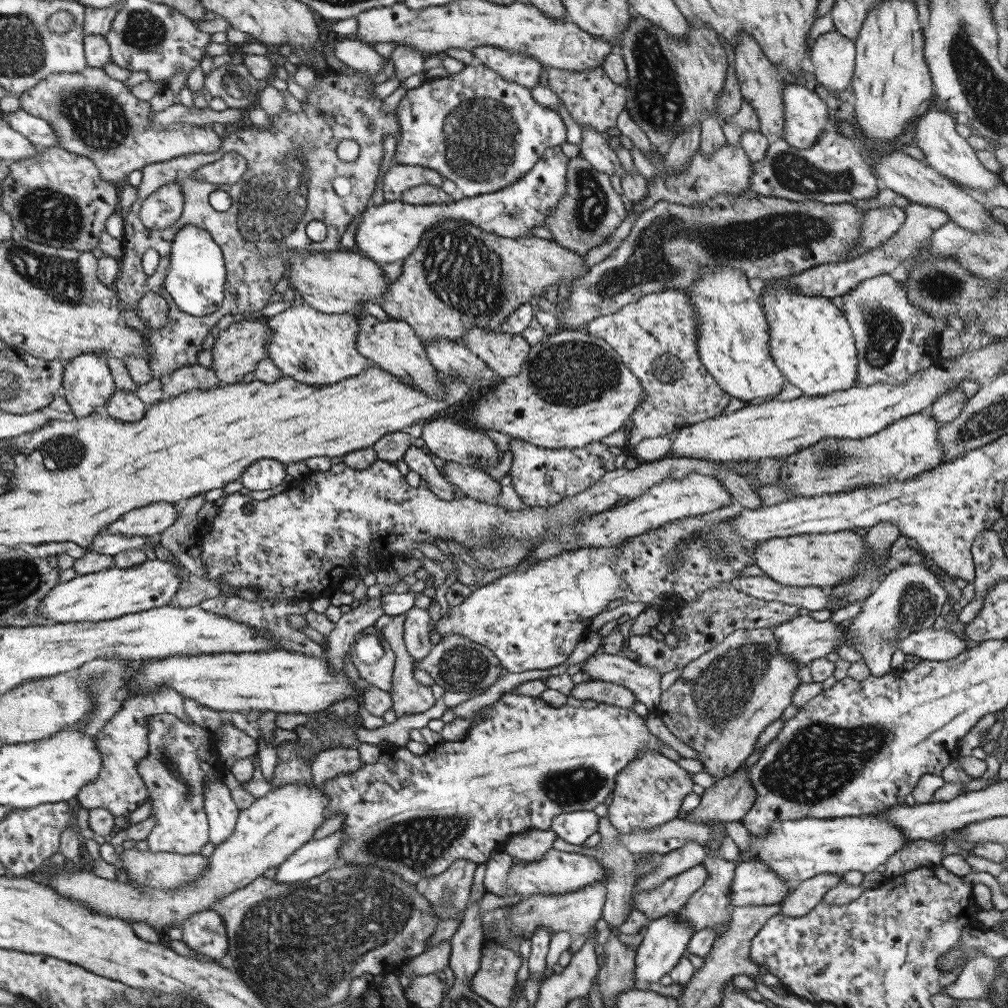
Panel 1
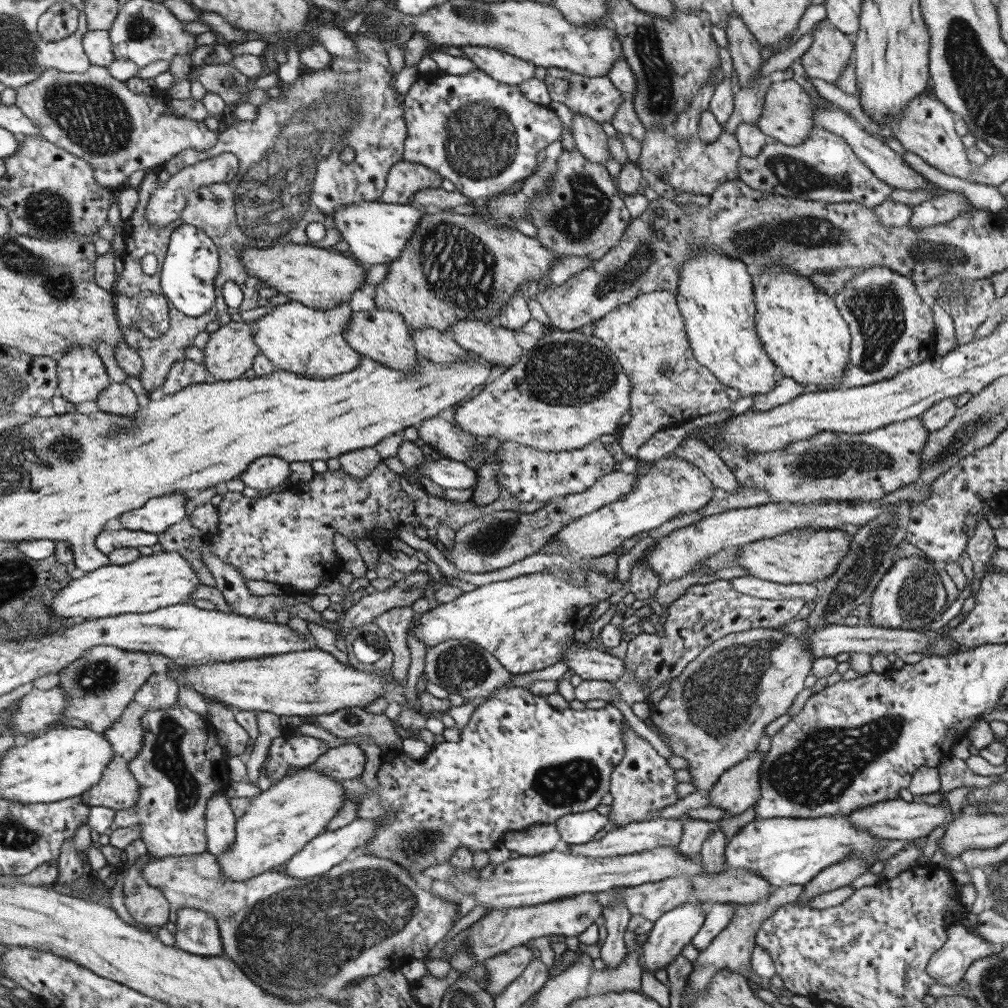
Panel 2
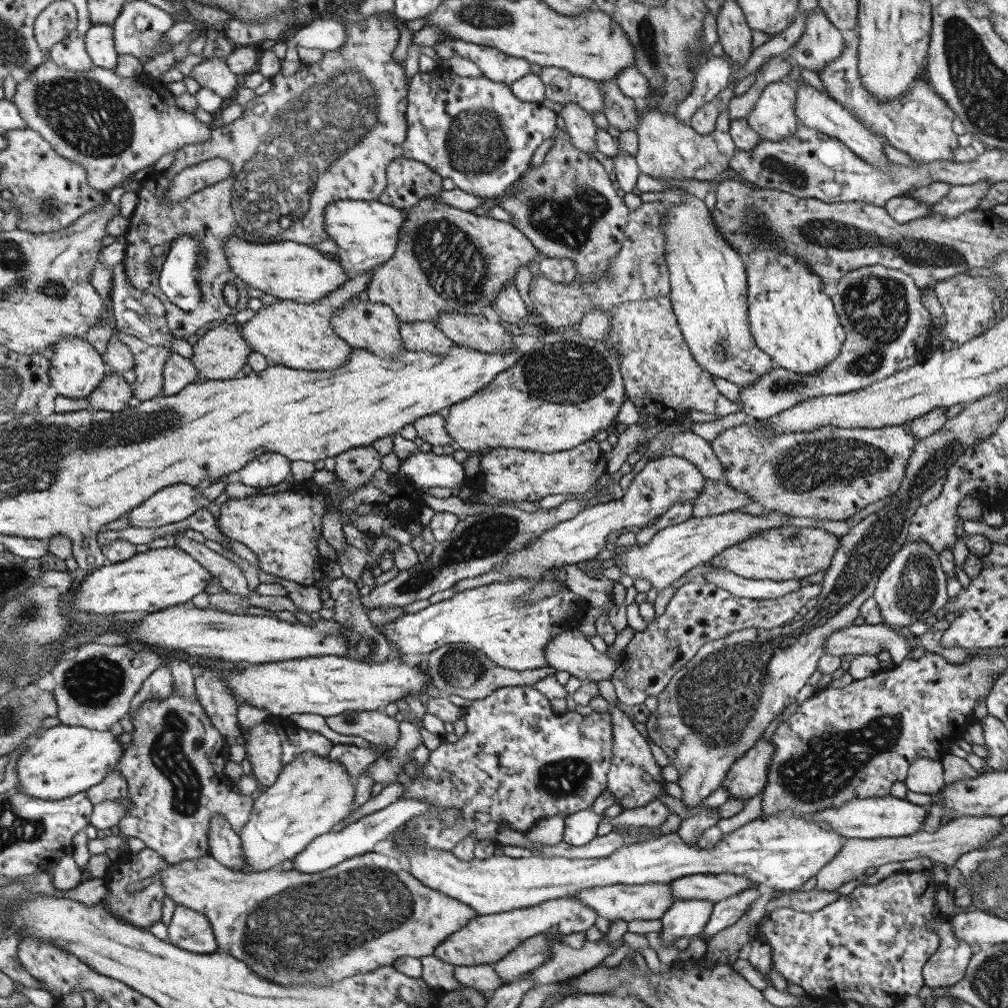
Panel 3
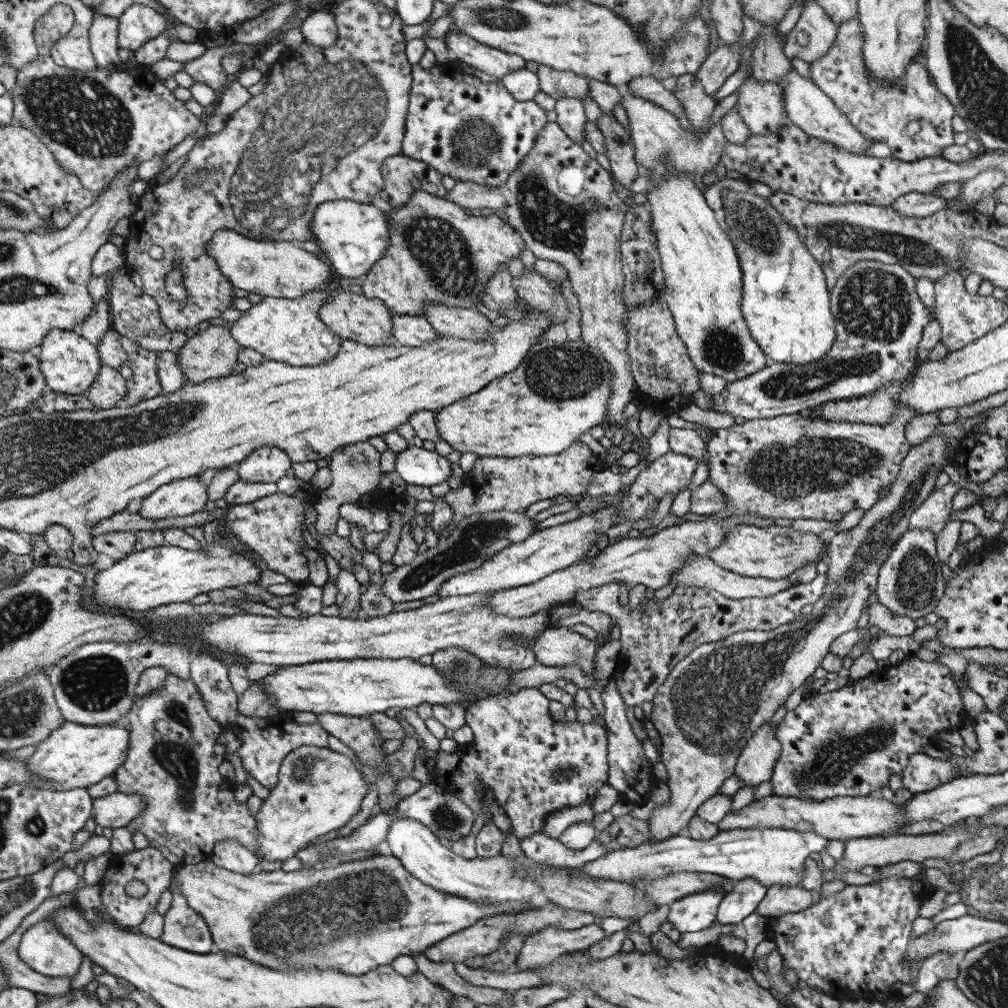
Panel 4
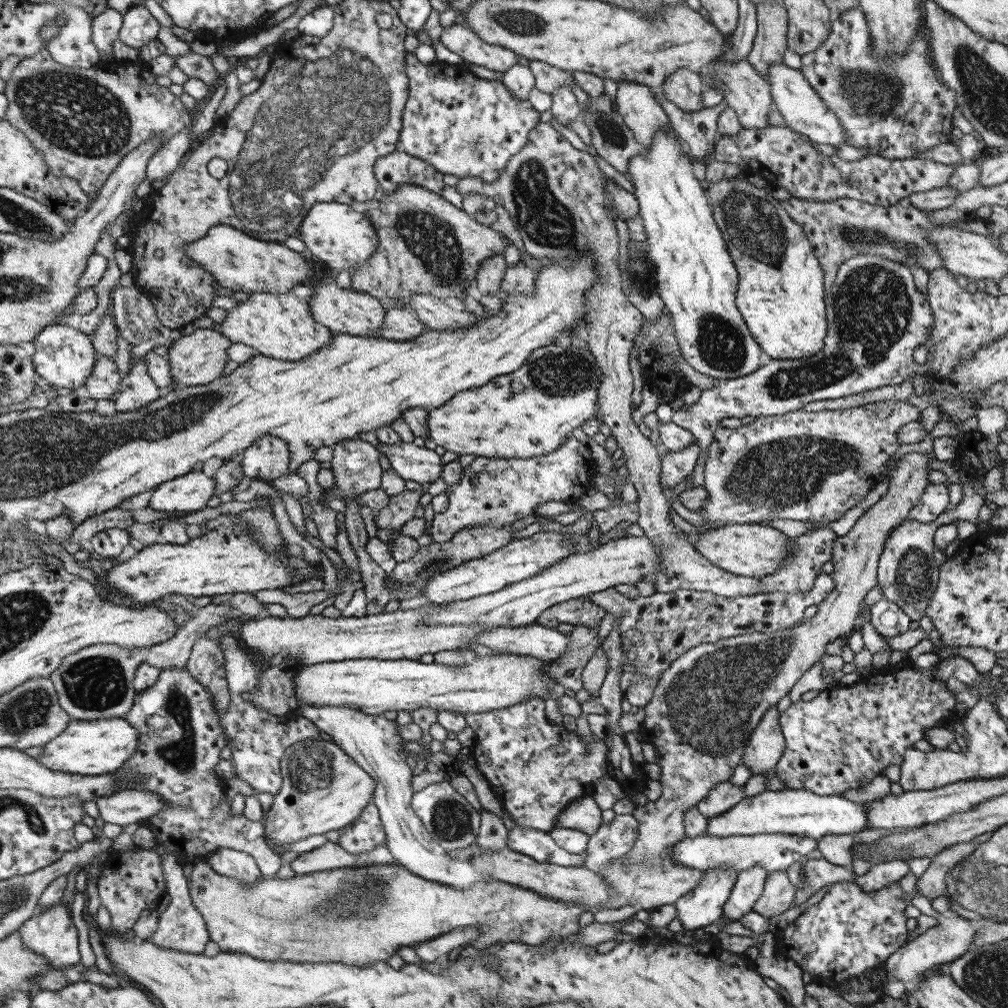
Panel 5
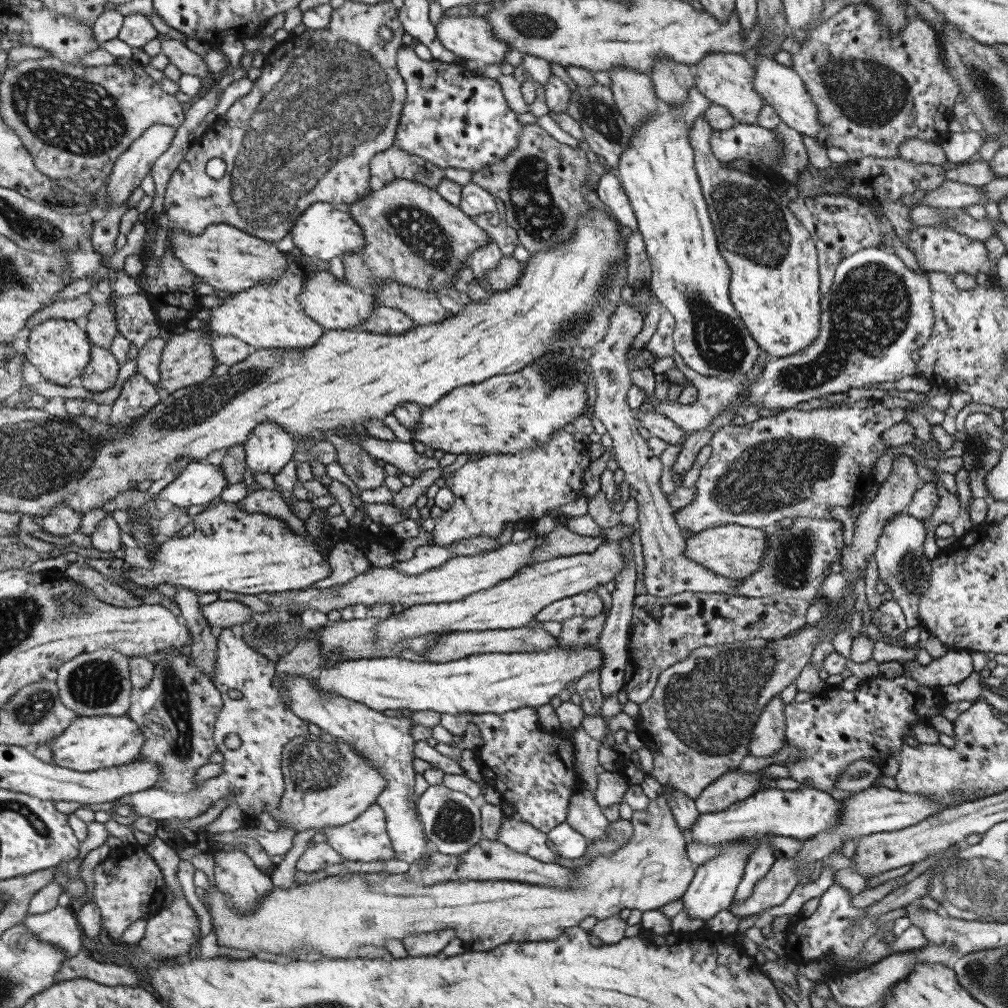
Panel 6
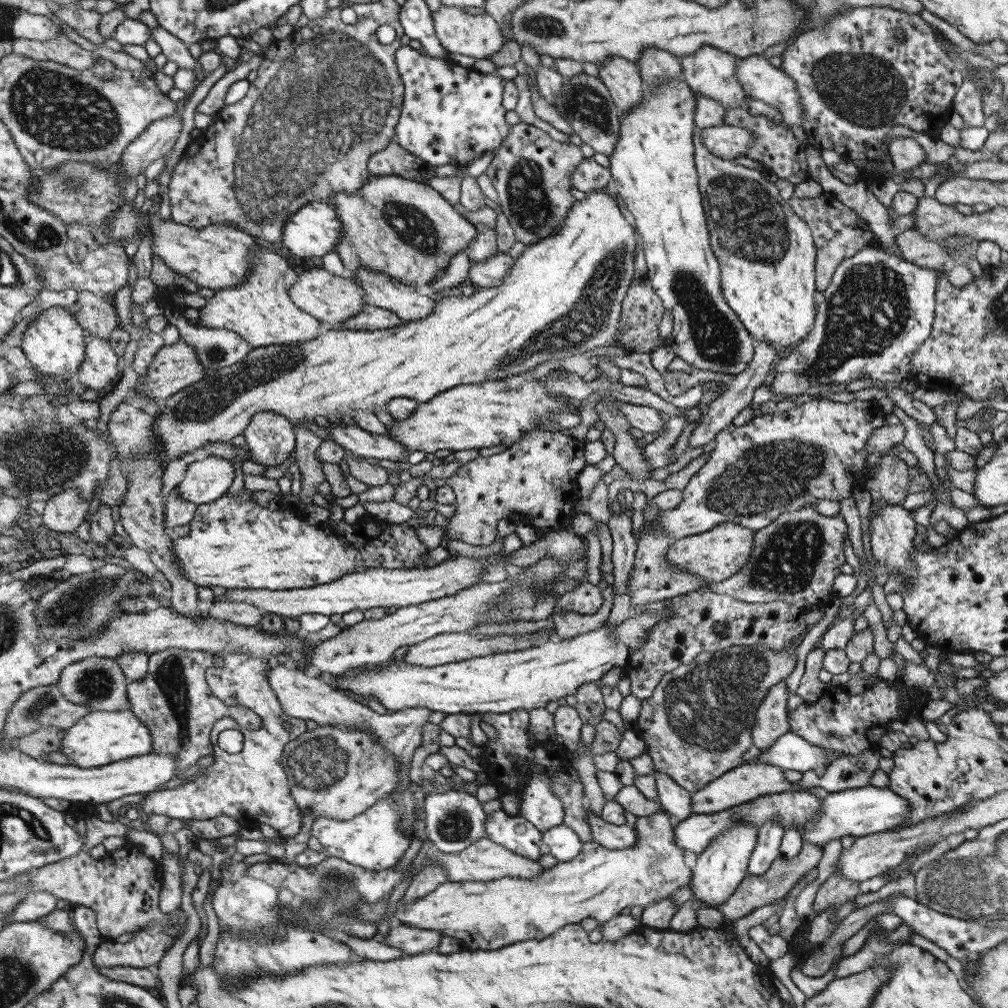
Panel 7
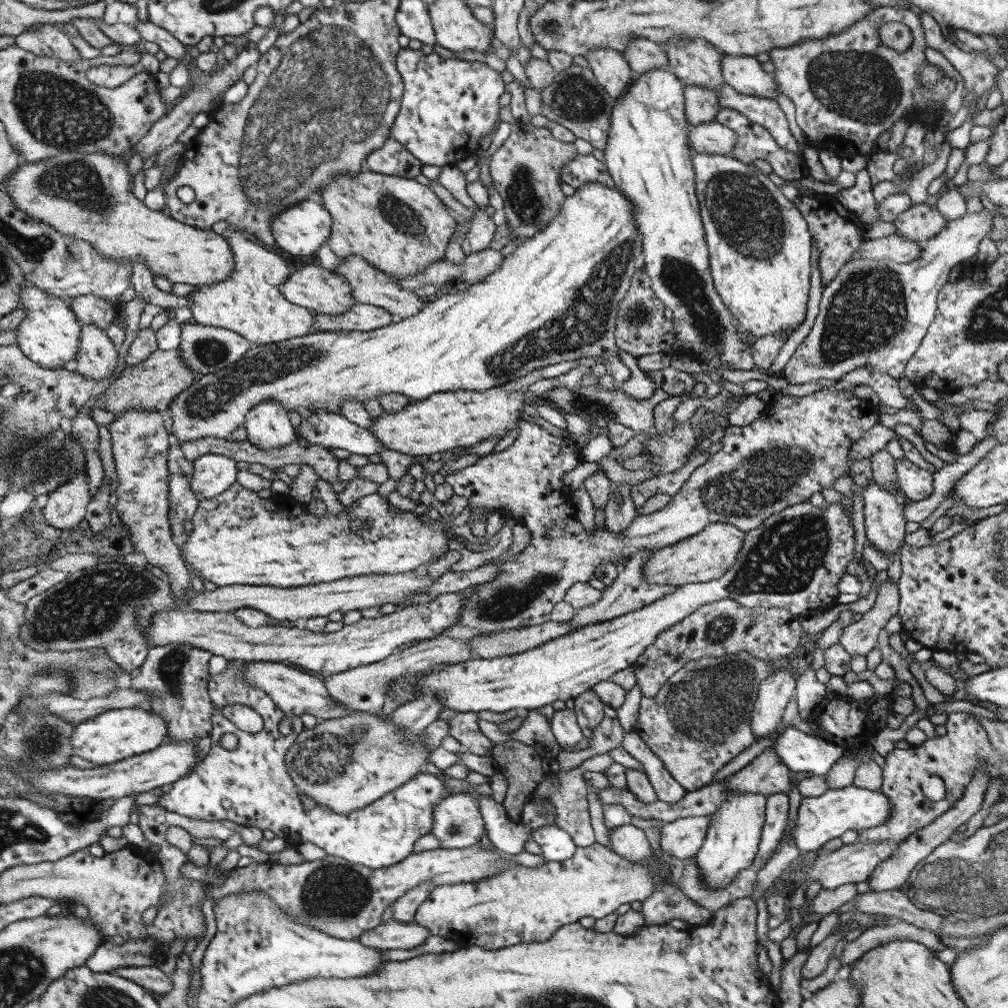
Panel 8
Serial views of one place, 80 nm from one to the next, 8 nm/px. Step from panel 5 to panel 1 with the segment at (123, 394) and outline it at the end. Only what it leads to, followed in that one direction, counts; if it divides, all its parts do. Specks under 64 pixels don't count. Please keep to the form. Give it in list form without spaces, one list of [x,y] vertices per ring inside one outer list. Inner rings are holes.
[[[328,68],[327,72],[317,75],[314,86],[305,87],[308,99],[300,102],[299,112],[290,112],[283,109],[279,114],[268,115],[269,129],[259,127],[241,126],[239,129],[226,138],[221,139],[219,148],[212,153],[184,154],[165,162],[155,162],[144,166],[140,171],[142,177],[136,187],[136,199],[129,207],[129,213],[123,219],[123,258],[121,259],[121,273],[114,288],[118,292],[122,301],[125,319],[134,327],[134,330],[142,332],[147,339],[147,353],[149,353],[148,369],[153,378],[159,379],[160,375],[170,374],[175,369],[190,365],[197,361],[197,352],[204,349],[205,335],[209,334],[211,327],[225,314],[246,314],[260,310],[269,303],[269,296],[273,294],[274,285],[280,280],[283,270],[285,270],[286,260],[289,260],[289,252],[297,250],[301,256],[309,252],[329,252],[340,249],[342,233],[352,218],[357,217],[369,206],[369,200],[375,181],[379,176],[379,166],[383,158],[383,139],[387,134],[392,136],[397,143],[400,137],[400,126],[394,111],[384,113],[382,111],[382,100],[377,99],[371,93],[372,77],[365,71],[356,70],[353,75],[343,71]],[[226,152],[238,152],[244,159],[247,168],[241,178],[233,184],[211,184],[193,180],[191,173],[205,163],[219,160]],[[176,181],[181,188],[183,195],[183,205],[181,215],[171,227],[156,230],[147,229],[139,221],[139,212],[142,201],[145,197],[157,190],[164,184]],[[213,190],[223,190],[229,195],[231,206],[226,212],[217,212],[208,204],[207,196]],[[316,220],[320,221],[327,228],[327,234],[322,242],[311,242],[305,235],[307,223]],[[183,226],[197,226],[207,232],[211,239],[221,250],[226,271],[224,284],[224,297],[221,306],[215,312],[207,316],[191,316],[181,312],[167,293],[163,291],[162,280],[165,278],[167,266],[167,254],[170,253],[170,245],[173,236],[183,228]],[[148,249],[155,250],[159,254],[157,269],[154,274],[144,275],[140,266],[143,253]],[[147,293],[161,295],[166,300],[168,313],[166,323],[156,330],[148,330],[146,321],[141,320],[134,313],[134,306]]]

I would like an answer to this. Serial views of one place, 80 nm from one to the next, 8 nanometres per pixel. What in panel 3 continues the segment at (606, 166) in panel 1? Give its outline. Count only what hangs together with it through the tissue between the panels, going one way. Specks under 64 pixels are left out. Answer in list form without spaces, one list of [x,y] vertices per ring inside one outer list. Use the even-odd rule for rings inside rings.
[[[575,103],[562,105],[557,116],[563,120],[563,129],[575,148],[591,156],[595,151],[595,125],[590,114]]]

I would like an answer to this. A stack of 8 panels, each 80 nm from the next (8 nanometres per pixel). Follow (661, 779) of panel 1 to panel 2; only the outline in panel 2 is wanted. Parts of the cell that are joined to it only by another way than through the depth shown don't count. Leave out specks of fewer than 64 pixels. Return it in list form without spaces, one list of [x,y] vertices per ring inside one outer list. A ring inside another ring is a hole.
[[[621,726],[621,735],[625,750],[621,762],[610,772],[608,792],[612,796],[609,818],[610,828],[623,828],[631,822],[651,820],[651,813],[677,802],[674,786],[678,782],[673,779],[667,760],[658,756],[651,746],[632,732],[628,726]]]

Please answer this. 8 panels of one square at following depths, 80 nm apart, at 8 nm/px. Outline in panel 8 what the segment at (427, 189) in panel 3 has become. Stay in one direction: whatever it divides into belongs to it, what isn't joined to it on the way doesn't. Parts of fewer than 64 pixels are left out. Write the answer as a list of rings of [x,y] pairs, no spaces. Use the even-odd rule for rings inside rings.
[[[389,137],[377,149],[364,158],[363,167],[374,173],[413,179],[421,172],[421,162],[403,148],[399,142]]]

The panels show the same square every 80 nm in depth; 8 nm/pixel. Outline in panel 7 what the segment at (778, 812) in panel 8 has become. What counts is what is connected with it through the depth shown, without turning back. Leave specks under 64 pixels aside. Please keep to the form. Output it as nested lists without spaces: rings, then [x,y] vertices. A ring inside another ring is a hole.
[[[765,822],[757,832],[757,839],[753,847],[747,873],[752,875],[763,874],[780,854],[779,843],[783,836],[783,828],[779,822]]]

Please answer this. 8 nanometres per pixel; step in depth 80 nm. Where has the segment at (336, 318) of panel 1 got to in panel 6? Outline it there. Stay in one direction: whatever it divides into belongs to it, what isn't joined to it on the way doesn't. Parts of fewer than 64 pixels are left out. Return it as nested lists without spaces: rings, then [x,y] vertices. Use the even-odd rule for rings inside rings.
[[[283,272],[283,276],[271,286],[251,286],[245,292],[223,298],[221,304],[209,309],[211,316],[204,321],[204,329],[237,338],[253,350],[305,350],[313,347],[324,329],[303,312],[297,299],[301,290],[300,276],[296,272]]]

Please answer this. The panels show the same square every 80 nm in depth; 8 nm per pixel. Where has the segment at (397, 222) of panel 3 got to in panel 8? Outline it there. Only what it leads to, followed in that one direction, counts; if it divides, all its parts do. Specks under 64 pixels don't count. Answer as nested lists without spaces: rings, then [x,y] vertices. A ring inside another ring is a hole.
[[[311,200],[287,207],[271,220],[274,244],[292,256],[314,256],[331,234],[331,217],[323,205]]]

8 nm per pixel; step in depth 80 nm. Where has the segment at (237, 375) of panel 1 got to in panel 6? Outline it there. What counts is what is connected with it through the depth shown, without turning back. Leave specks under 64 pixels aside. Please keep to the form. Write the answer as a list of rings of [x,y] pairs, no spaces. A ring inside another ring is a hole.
[[[202,328],[198,330],[176,330],[174,334],[171,334],[171,338],[167,340],[163,352],[161,352],[157,367],[160,375],[155,387],[162,396],[171,394],[186,386],[203,382],[213,376],[211,369],[217,364],[215,364],[215,355],[211,353],[207,335],[208,333],[205,333],[205,329]]]

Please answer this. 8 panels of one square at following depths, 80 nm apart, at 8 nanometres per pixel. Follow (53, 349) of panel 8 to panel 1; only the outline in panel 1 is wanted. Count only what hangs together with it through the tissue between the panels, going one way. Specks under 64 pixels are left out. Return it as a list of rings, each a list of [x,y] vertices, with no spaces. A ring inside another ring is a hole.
[[[82,354],[67,362],[64,372],[64,392],[72,406],[75,416],[83,418],[97,410],[97,406],[106,406],[116,393],[115,380],[109,368],[109,362],[98,354]]]

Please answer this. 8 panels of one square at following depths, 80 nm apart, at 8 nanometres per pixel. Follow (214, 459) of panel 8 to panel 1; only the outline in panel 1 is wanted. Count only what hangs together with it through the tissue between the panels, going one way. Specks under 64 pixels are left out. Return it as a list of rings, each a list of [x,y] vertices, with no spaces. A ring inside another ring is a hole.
[[[152,502],[143,508],[125,513],[117,522],[110,524],[109,532],[116,535],[156,538],[178,517],[174,504]]]

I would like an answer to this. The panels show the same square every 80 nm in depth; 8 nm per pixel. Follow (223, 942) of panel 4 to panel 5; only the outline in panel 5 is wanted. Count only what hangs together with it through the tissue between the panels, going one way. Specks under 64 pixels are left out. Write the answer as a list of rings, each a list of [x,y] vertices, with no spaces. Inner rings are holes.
[[[196,861],[186,879],[193,906],[203,917],[211,942],[222,951],[245,952],[263,962],[339,962],[347,966],[371,966],[373,962],[389,960],[400,946],[410,947],[459,926],[476,926],[480,935],[473,948],[485,950],[496,942],[520,942],[535,946],[548,938],[568,936],[577,931],[578,918],[586,906],[583,903],[560,901],[535,891],[509,883],[475,883],[458,889],[439,881],[425,880],[398,863],[370,866],[343,866],[291,878],[260,878],[253,884],[242,884],[217,874],[206,862]]]

